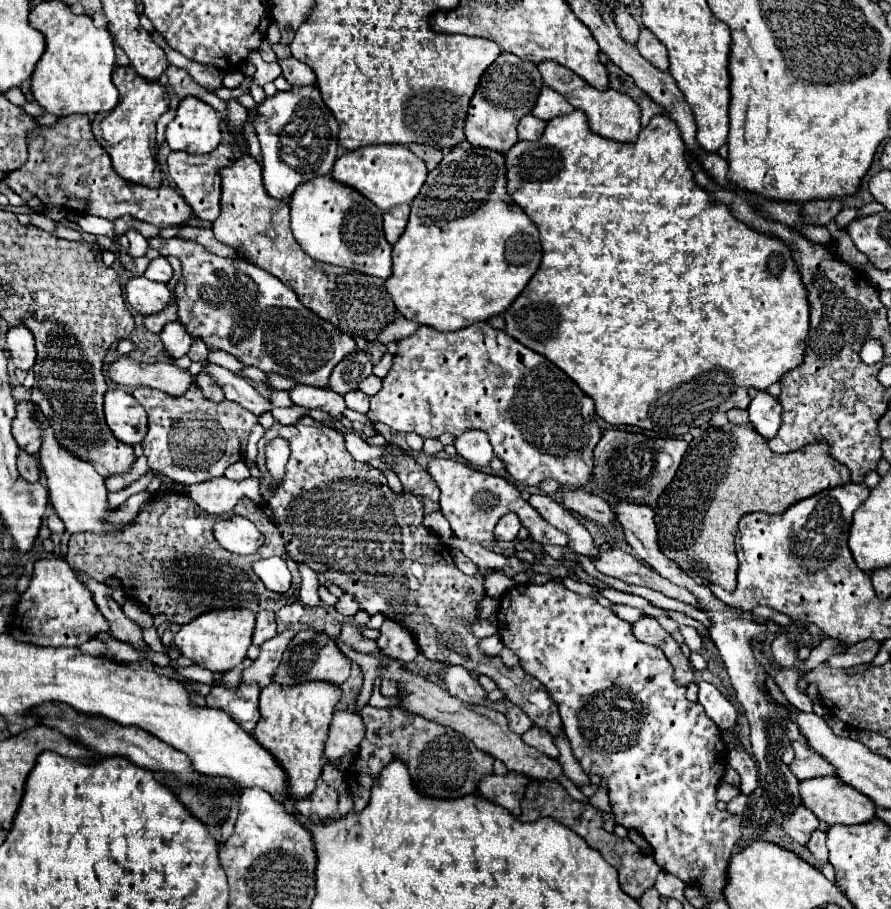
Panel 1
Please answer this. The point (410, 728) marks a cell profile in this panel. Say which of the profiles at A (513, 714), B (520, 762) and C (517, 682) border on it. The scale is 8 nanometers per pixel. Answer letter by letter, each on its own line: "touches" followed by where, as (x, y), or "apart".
A: apart
B: touches (451, 728)
C: apart

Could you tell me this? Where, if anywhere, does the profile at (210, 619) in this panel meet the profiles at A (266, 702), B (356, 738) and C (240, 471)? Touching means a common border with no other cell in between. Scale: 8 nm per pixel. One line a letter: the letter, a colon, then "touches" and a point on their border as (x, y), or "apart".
A: apart
B: apart
C: apart

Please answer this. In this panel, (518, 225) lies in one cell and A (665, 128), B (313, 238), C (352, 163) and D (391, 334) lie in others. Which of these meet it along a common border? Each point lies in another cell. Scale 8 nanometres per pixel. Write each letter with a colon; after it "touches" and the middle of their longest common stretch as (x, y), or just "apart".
A: touches (531, 222)
B: touches (391, 264)
C: touches (420, 188)
D: touches (409, 319)

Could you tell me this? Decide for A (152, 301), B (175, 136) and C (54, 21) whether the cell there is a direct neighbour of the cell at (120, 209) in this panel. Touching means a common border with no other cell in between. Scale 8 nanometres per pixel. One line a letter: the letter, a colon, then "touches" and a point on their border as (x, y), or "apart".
A: apart
B: apart
C: touches (76, 113)

